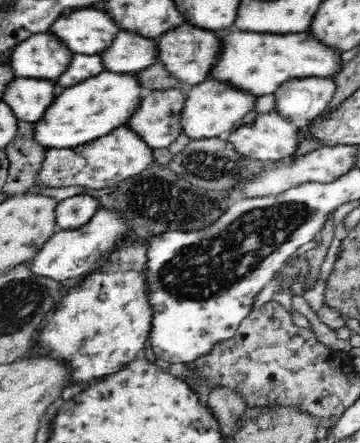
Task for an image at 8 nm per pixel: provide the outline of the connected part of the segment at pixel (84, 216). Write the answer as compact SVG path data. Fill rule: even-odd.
M86 192L61 200L56 209L58 230L73 231L82 228L90 222L98 208L98 198Z

